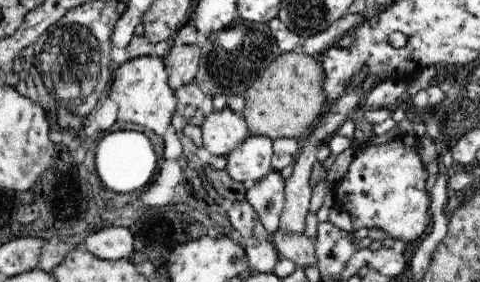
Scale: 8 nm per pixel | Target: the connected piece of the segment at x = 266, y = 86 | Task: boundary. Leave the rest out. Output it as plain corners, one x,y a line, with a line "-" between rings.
284,52
264,69
241,95
246,105
242,115
251,136
269,136
272,140
298,138
320,118
329,102
323,89
324,70
320,59
300,53

